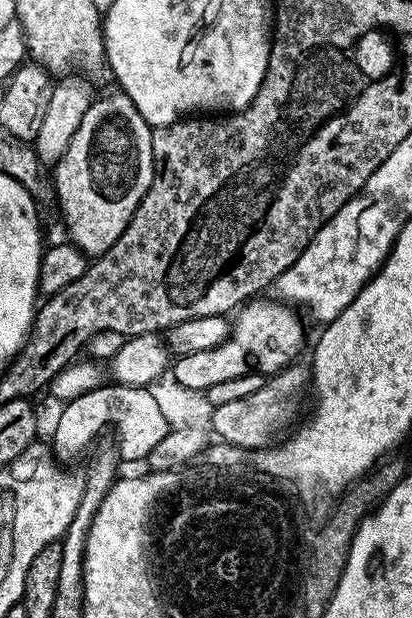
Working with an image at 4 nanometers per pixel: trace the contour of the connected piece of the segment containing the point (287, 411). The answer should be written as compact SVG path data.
M293 361L282 371L267 377L261 390L213 408L212 428L217 434L216 438L248 452L269 447L275 441L274 436L282 433L295 420L306 386L311 383L311 365L302 361Z

